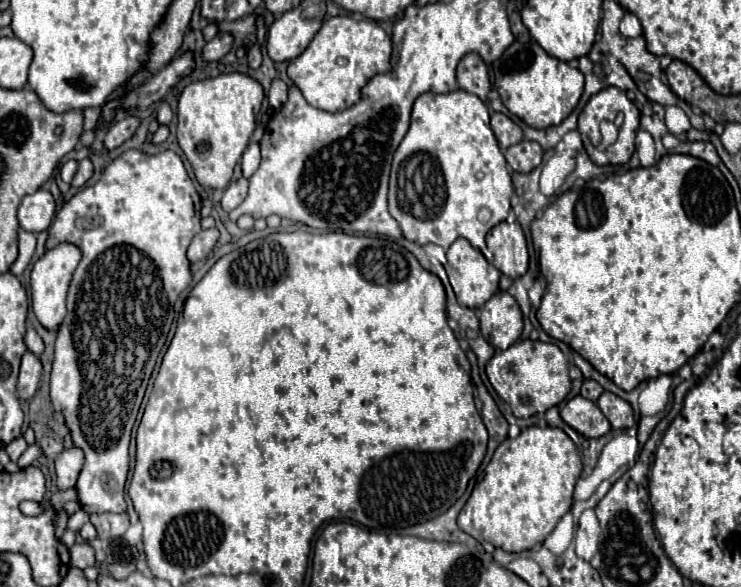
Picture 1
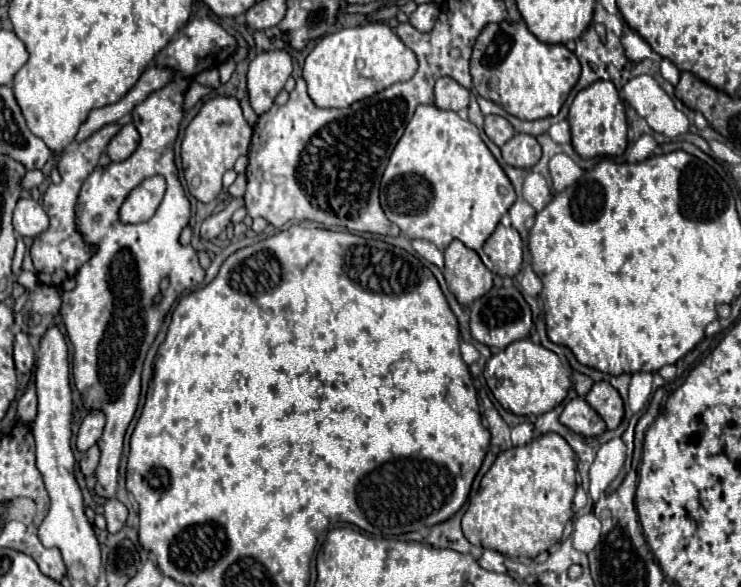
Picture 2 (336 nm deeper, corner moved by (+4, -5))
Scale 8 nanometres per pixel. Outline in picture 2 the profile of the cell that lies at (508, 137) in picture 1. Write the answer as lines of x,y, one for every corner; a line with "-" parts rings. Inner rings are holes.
486,116
484,132
496,146
504,146
514,136
512,124
502,116

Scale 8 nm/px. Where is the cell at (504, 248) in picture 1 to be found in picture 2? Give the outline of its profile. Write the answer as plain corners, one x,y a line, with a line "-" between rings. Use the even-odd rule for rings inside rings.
498,224
482,249
488,257
484,263
491,263
491,266
486,267
492,267
489,270
494,274
502,278
518,274
522,264
522,240
514,228
504,228
502,224

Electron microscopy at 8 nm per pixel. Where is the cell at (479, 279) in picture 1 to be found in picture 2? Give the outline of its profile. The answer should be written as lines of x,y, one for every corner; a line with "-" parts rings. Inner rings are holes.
454,240
446,248
444,258
446,284
462,306
472,304
492,288
492,272
484,266
480,256
466,248
460,240

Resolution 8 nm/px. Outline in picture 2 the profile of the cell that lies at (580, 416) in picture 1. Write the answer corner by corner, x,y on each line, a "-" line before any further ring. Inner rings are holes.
574,398
564,406
560,422
568,426
572,432
582,436
598,436
606,430
604,420
598,416
594,408
586,404
584,398

